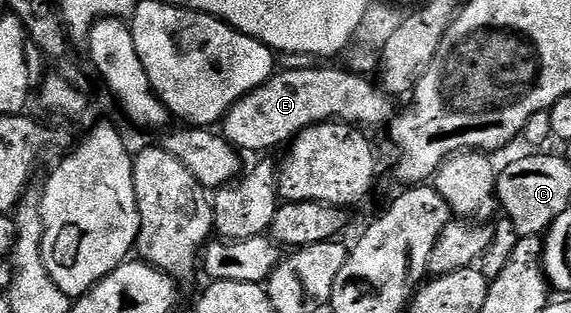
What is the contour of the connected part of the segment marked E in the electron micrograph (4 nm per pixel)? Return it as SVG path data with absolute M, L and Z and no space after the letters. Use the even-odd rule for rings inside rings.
M312 65L295 71L279 70L271 75L264 85L252 89L252 93L240 97L240 101L232 105L220 124L221 134L239 152L247 153L270 151L273 147L285 148L301 131L317 123L341 121L370 128L377 123L386 125L391 122L396 108L390 104L393 103L391 96L381 86L341 66L326 66L330 65Z

